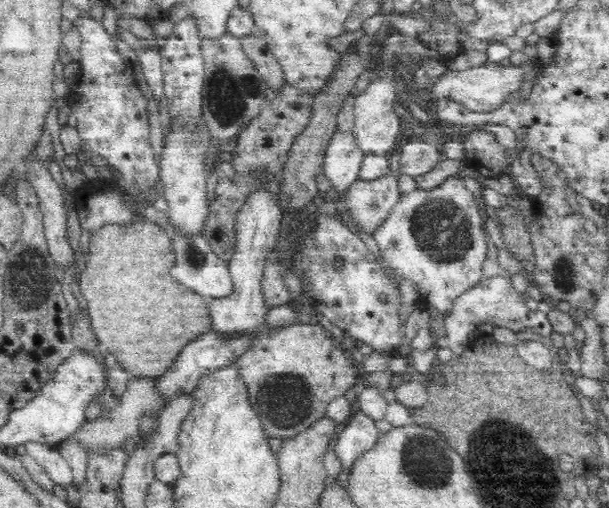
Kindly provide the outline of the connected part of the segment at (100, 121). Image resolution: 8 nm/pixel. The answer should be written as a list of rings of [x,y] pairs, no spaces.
[[[79,18],[73,23],[77,26],[80,36],[80,74],[79,81],[71,88],[77,90],[77,99],[71,101],[72,115],[75,119],[75,126],[81,138],[87,139],[91,144],[89,151],[89,164],[102,162],[109,166],[113,175],[109,179],[98,177],[88,178],[87,181],[78,189],[73,191],[73,203],[75,204],[75,213],[79,221],[81,233],[87,231],[90,237],[105,225],[117,225],[123,228],[133,228],[141,221],[156,221],[157,209],[153,207],[154,190],[157,185],[157,179],[161,175],[155,149],[151,144],[151,125],[149,124],[149,114],[147,112],[147,97],[139,90],[134,81],[133,68],[135,64],[129,62],[121,53],[117,45],[111,43],[110,31],[104,25],[93,18]]]

